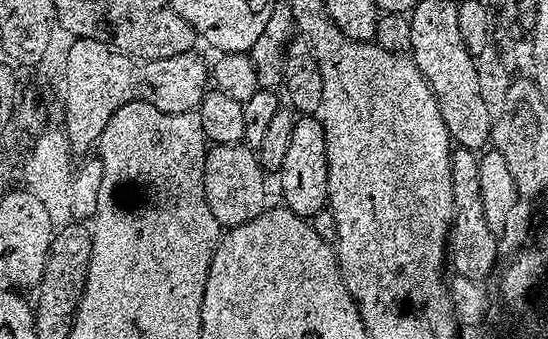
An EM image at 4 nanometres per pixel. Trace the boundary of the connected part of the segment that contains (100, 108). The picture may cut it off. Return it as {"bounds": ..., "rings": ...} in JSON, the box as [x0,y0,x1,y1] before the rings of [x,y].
{"bounds":[61,39,209,154],"rings":[[[96,39],[71,41],[61,71],[67,81],[67,122],[72,143],[83,154],[91,140],[101,137],[116,109],[133,101],[153,105],[161,113],[176,115],[195,111],[209,90],[208,64],[203,64],[195,54],[190,50],[177,53],[177,57],[140,61]]]}

